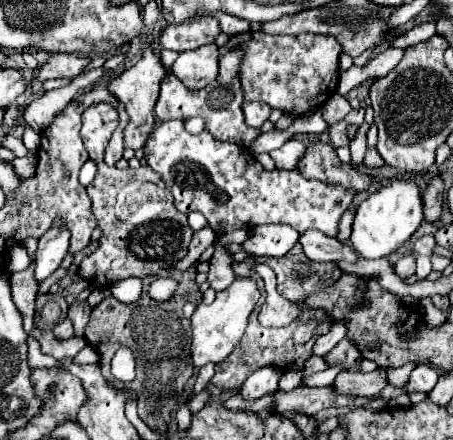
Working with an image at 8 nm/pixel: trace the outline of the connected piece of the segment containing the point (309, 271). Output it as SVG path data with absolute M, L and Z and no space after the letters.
M296 244L282 258L264 258L278 278L278 294L290 302L308 300L316 290L324 290L334 284L340 270L334 262L312 262L306 258L300 244Z

